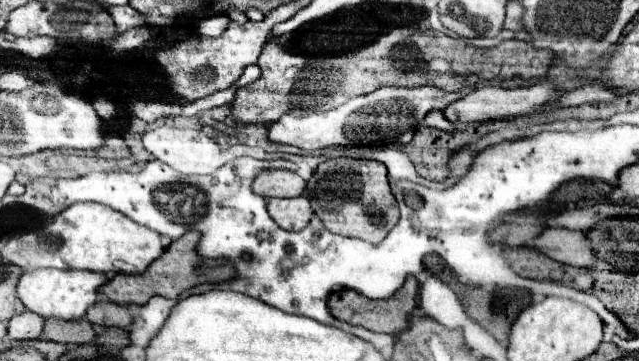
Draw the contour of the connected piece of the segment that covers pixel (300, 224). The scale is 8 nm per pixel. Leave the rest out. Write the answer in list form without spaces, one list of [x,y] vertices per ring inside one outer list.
[[[306,197],[294,199],[270,199],[268,201],[270,217],[288,231],[300,231],[308,225],[312,217],[312,207]]]

